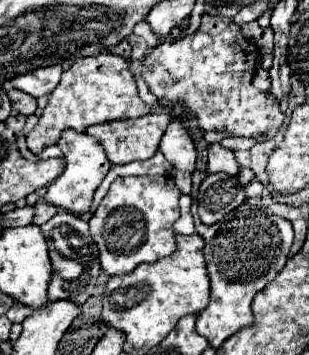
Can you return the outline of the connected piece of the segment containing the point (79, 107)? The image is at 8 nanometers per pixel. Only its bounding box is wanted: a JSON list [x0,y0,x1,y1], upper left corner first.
[27,51,149,155]

